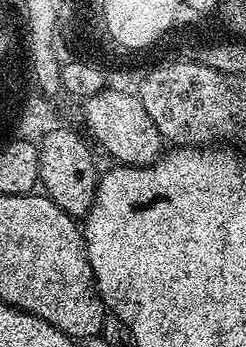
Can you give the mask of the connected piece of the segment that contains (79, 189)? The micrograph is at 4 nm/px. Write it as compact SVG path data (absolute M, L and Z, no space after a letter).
M68 127L60 128L56 132L50 132L40 140L40 182L43 194L53 199L67 215L83 217L92 207L96 196L96 184L98 182L98 170L96 171L96 159L92 156L89 140L72 131Z

